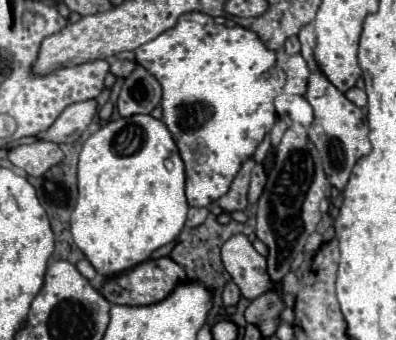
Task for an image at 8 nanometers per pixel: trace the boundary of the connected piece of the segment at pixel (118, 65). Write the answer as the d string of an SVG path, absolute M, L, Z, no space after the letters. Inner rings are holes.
M112 60L110 62L110 72L116 76L116 78L120 78L120 76L128 76L128 74L132 74L132 70L134 70L134 66L136 66L136 62L126 62L126 60Z

